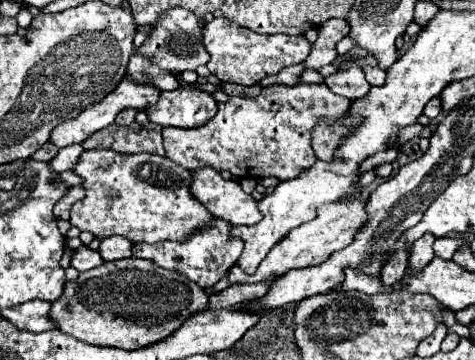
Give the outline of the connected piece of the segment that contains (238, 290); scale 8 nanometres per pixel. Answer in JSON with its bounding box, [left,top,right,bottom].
[209,281,271,309]

